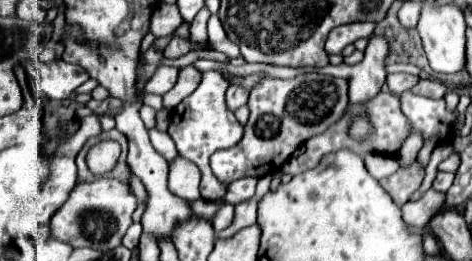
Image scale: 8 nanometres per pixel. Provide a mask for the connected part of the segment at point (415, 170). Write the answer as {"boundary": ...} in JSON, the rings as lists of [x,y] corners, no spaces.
{"boundary":[[[415,163],[409,169],[399,169],[395,175],[381,179],[381,187],[393,197],[393,201],[397,205],[403,205],[409,201],[411,193],[419,189],[423,175],[425,175],[425,171]]]}

